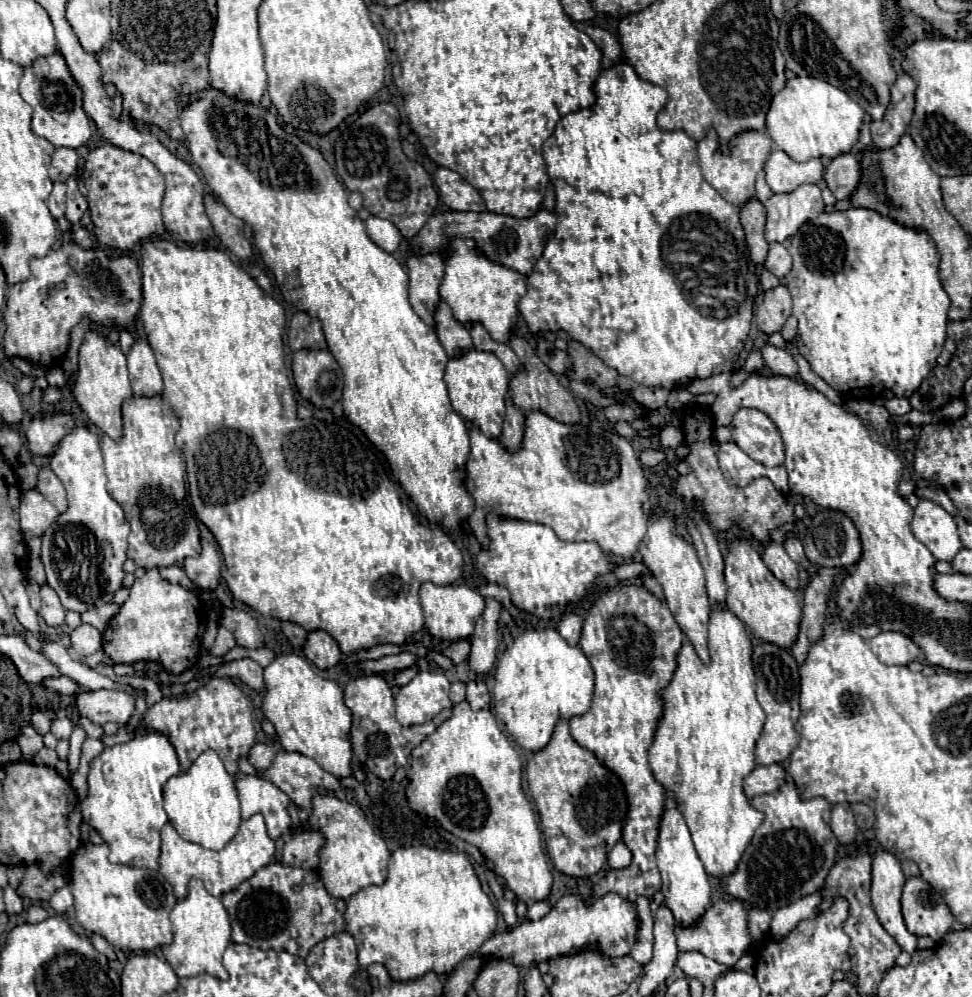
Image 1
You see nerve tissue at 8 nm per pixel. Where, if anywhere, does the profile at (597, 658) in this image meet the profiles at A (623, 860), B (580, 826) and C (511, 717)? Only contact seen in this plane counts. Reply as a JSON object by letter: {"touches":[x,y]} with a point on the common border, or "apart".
{"A":{"touches":[630,860]},"B":{"touches":[608,769]},"C":{"touches":[593,682]}}

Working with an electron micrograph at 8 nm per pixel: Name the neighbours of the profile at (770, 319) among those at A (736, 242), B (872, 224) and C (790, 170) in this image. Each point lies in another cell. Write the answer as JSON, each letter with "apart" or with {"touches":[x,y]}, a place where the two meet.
{"A":{"touches":[753,315]},"B":{"touches":[790,297]},"C":"apart"}

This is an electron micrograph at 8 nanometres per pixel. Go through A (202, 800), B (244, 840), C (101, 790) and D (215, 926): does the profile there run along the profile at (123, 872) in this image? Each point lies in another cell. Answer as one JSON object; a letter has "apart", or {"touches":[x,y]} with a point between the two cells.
{"A":"apart","B":{"touches":[169,882]},"C":{"touches":[125,863]},"D":{"touches":[171,926]}}

